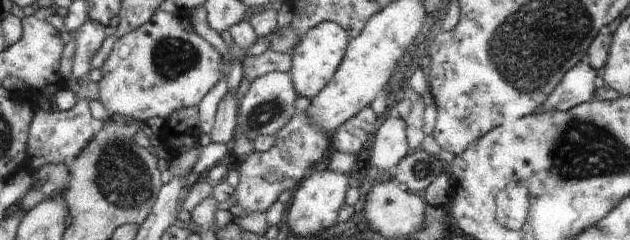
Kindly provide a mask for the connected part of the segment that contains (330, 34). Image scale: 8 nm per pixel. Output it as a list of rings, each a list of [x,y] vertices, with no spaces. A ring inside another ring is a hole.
[[[323,22],[313,29],[310,29],[291,51],[292,64],[290,76],[301,97],[314,98],[332,80],[334,73],[342,64],[350,37],[347,32],[333,22]]]

